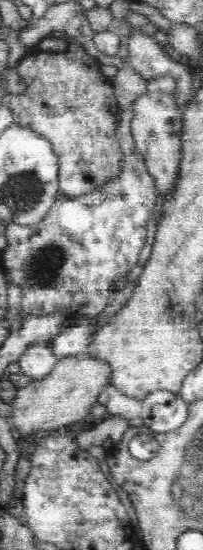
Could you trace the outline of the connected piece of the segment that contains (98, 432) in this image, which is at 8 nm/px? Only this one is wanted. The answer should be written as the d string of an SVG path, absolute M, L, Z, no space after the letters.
M113 414L112 417L103 420L93 429L79 434L78 444L81 446L81 451L101 447L106 441L117 444L122 440L123 434L131 428L133 427L127 422L126 418L123 418L120 414Z

